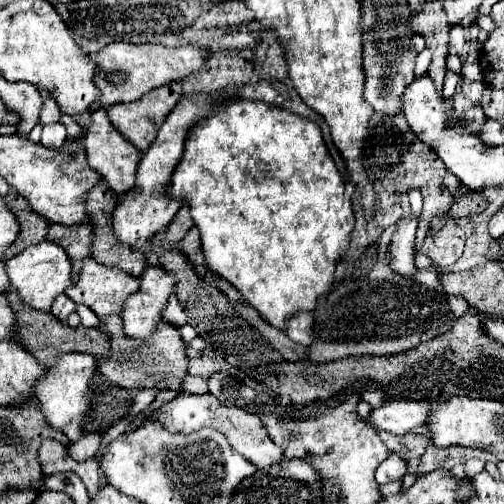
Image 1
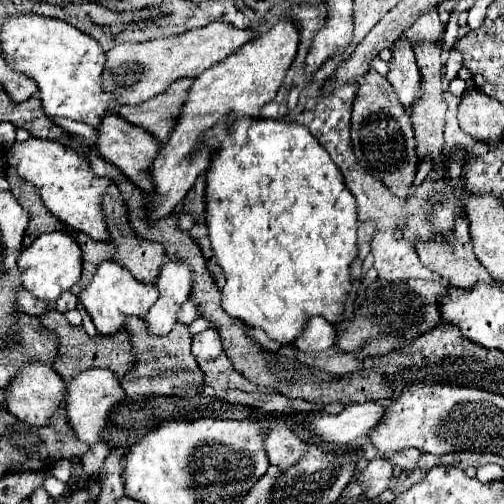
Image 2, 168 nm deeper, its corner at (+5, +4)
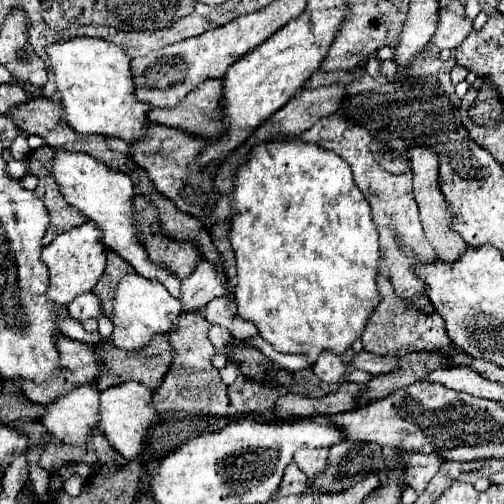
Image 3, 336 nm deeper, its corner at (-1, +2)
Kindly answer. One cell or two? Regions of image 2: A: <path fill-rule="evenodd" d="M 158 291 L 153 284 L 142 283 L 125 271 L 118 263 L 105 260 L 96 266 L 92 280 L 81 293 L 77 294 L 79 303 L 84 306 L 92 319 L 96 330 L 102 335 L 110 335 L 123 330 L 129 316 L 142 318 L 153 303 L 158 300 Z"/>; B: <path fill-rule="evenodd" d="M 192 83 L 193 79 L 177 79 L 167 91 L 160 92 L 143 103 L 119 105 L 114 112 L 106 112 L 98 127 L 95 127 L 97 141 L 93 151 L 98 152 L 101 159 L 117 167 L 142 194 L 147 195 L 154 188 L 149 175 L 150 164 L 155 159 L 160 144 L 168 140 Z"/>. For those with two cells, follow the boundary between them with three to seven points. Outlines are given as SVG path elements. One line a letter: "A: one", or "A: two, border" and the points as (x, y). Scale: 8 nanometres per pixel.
A: one
B: two, border (113, 112), (127, 122), (143, 128), (159, 144)

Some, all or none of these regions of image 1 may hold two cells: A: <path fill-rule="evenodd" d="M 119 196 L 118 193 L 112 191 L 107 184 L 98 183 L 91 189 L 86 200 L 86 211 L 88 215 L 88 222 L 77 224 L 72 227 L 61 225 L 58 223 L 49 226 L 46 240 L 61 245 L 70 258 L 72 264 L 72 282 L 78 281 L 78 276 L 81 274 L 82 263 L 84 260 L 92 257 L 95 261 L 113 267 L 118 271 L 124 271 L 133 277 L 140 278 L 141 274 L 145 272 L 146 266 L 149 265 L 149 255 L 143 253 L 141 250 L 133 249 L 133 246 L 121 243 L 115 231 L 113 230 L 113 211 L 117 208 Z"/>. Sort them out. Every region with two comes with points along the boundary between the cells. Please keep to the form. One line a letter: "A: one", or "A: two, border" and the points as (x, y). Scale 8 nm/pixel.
A: two, border (88, 221), (92, 228), (93, 236), (91, 243), (92, 255)

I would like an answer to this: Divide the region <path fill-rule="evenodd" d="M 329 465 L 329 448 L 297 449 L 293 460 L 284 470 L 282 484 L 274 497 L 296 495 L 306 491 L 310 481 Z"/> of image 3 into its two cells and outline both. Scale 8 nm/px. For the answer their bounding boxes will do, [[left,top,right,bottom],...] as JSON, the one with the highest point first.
[[293,448,329,480],[274,460,310,497]]

